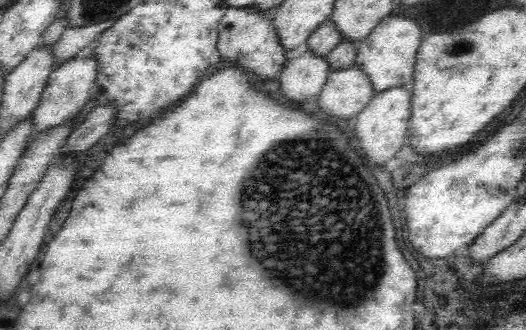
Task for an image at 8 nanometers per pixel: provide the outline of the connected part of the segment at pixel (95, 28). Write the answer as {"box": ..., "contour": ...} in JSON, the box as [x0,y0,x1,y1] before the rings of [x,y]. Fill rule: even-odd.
{"box":[53,19,120,68],"contour":[[[111,19],[87,26],[66,29],[61,38],[54,44],[53,55],[55,56],[55,62],[57,62],[56,68],[62,62],[66,62],[68,58],[74,58],[76,54],[80,54],[80,50],[86,48],[97,34],[101,34],[105,29],[111,28],[116,24],[117,20],[120,19]]]}

